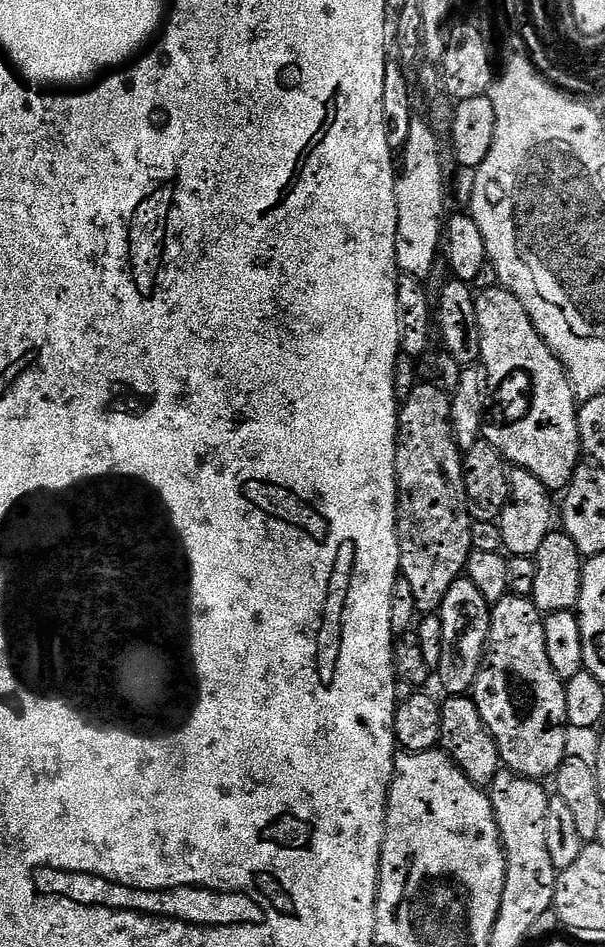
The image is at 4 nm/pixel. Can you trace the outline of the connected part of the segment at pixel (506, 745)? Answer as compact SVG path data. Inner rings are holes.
M527 595L503 596L497 604L491 605L488 645L484 649L484 660L480 663L478 674L472 683L472 692L482 714L482 722L490 732L500 755L500 763L509 772L533 778L551 777L559 768L565 756L569 755L569 729L566 727L565 681L554 674L550 658L546 658L546 640L544 638L544 616L535 602Z

